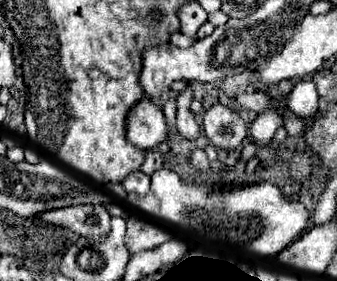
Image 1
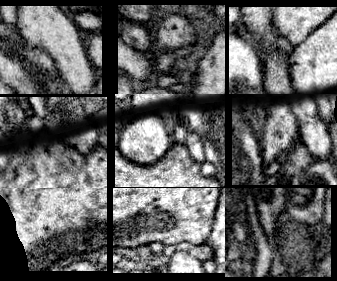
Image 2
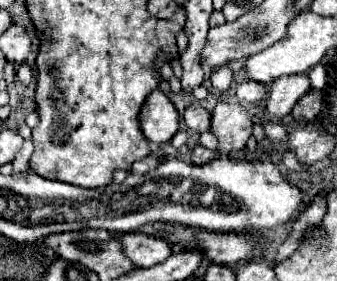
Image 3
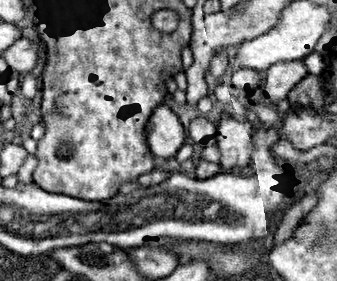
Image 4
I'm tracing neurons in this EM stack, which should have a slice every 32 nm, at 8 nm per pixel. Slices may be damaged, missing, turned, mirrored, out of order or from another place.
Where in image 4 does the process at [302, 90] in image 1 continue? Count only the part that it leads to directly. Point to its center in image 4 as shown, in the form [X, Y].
[316, 64]

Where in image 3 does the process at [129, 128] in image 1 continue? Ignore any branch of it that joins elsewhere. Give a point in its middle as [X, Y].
[159, 120]

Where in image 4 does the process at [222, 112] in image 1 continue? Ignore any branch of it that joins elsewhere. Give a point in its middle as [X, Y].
[236, 140]

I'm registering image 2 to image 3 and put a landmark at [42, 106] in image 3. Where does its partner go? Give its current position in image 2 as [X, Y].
[141, 238]

